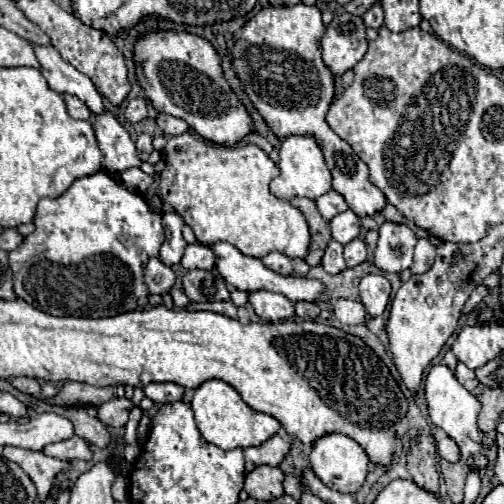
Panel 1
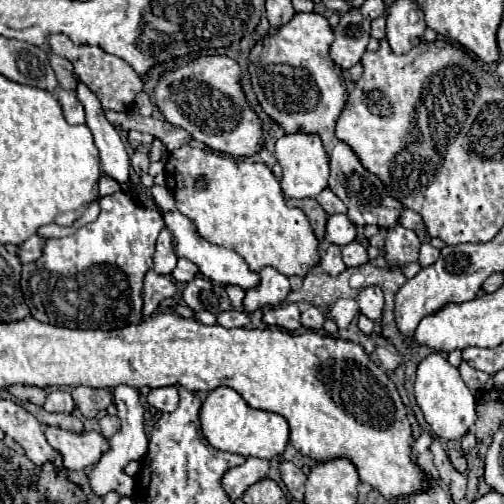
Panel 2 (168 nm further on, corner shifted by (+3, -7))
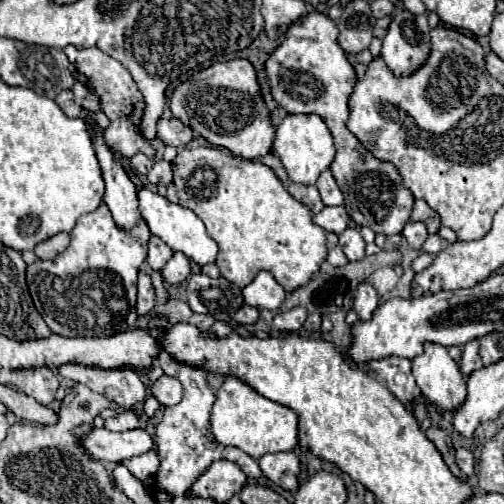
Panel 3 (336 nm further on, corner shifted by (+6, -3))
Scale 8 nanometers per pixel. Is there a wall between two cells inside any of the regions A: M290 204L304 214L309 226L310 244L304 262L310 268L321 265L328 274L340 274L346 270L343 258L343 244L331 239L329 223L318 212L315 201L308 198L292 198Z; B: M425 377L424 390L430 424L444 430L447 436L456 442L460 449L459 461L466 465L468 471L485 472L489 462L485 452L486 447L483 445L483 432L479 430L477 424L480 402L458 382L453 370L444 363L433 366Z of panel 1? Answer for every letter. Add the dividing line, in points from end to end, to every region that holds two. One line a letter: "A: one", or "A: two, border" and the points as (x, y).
A: two, border (330, 238), (324, 248), (320, 260), (321, 264)
B: one

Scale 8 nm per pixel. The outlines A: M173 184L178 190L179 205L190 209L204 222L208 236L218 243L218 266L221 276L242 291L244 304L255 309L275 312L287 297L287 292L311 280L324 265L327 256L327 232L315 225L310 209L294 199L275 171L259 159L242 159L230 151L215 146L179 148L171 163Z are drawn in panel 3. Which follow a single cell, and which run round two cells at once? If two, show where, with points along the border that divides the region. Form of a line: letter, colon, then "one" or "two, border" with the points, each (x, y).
A: two, border (241, 290), (262, 269), (265, 269), (287, 291)

